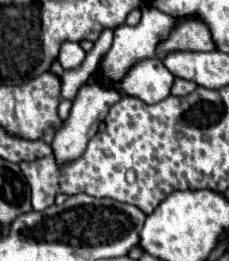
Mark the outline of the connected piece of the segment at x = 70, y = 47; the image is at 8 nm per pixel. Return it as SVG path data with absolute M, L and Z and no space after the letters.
M64 42L62 48L60 48L60 64L64 70L72 70L72 68L78 68L86 58L86 52L80 48L80 44L76 42Z

